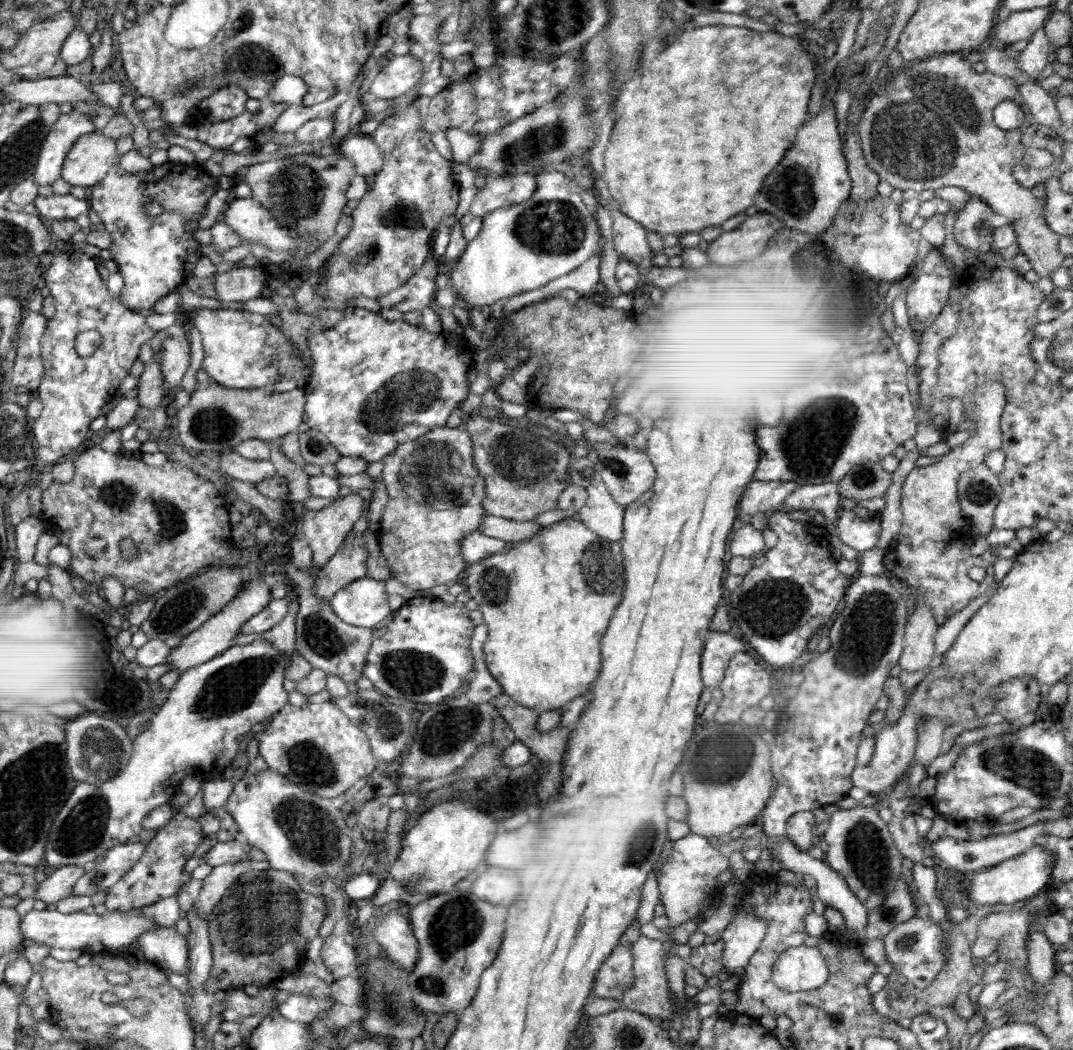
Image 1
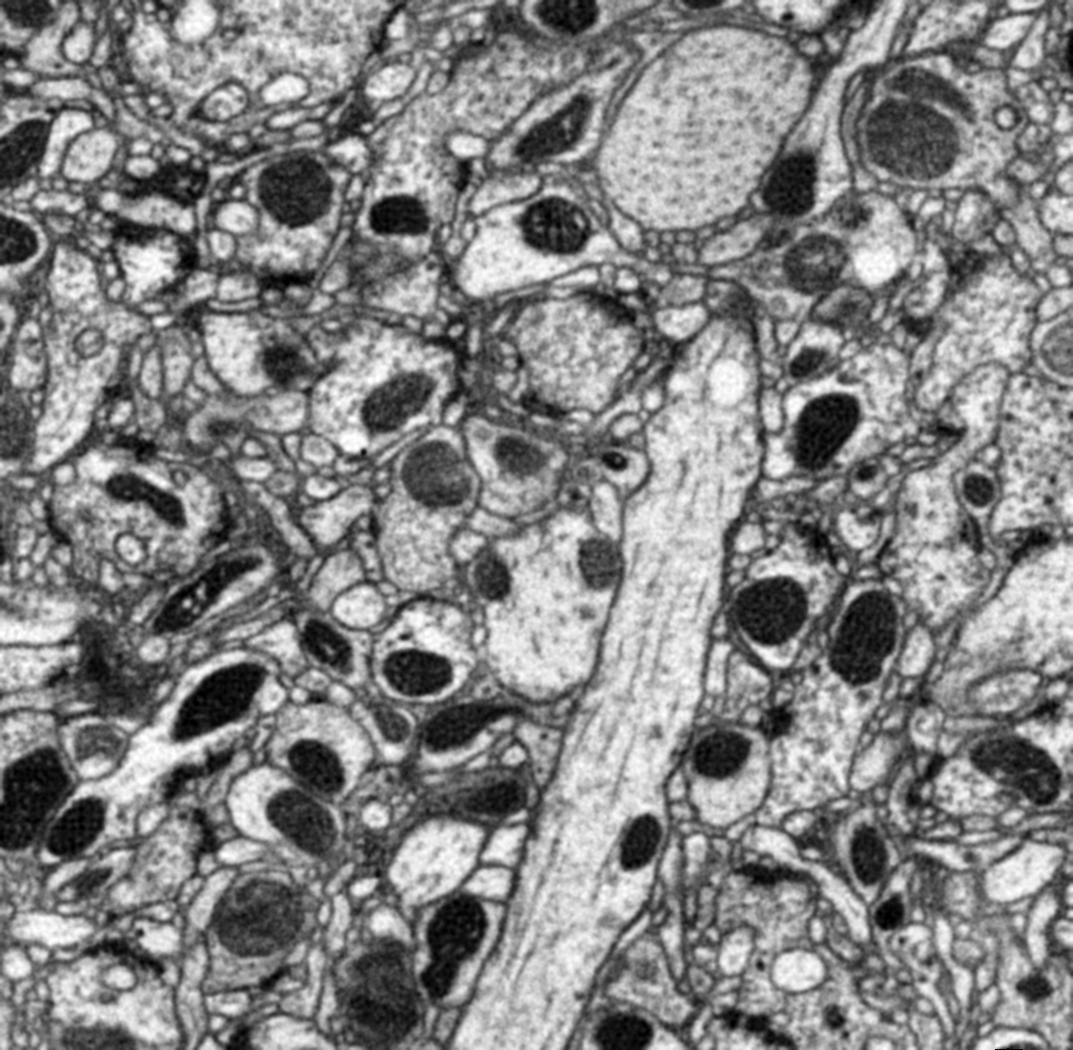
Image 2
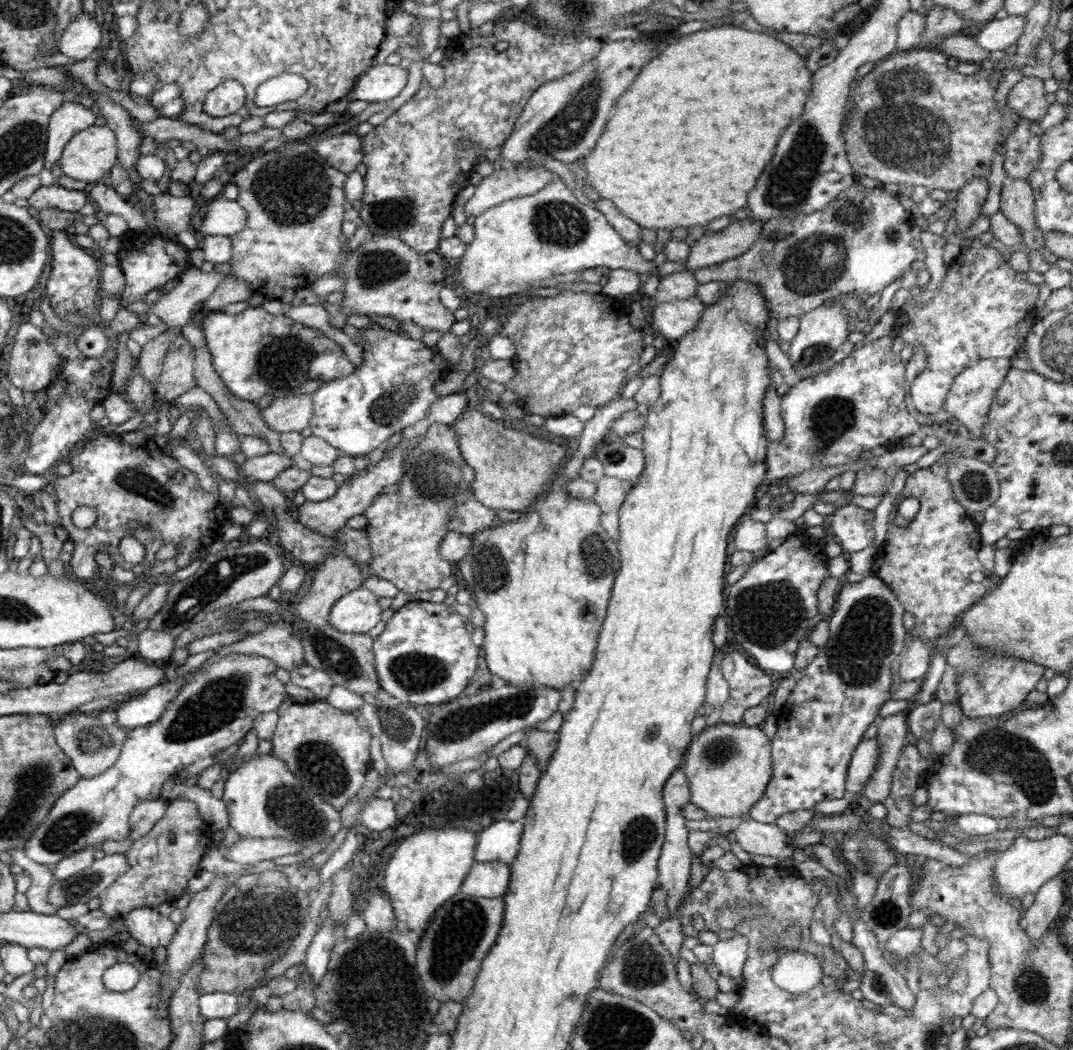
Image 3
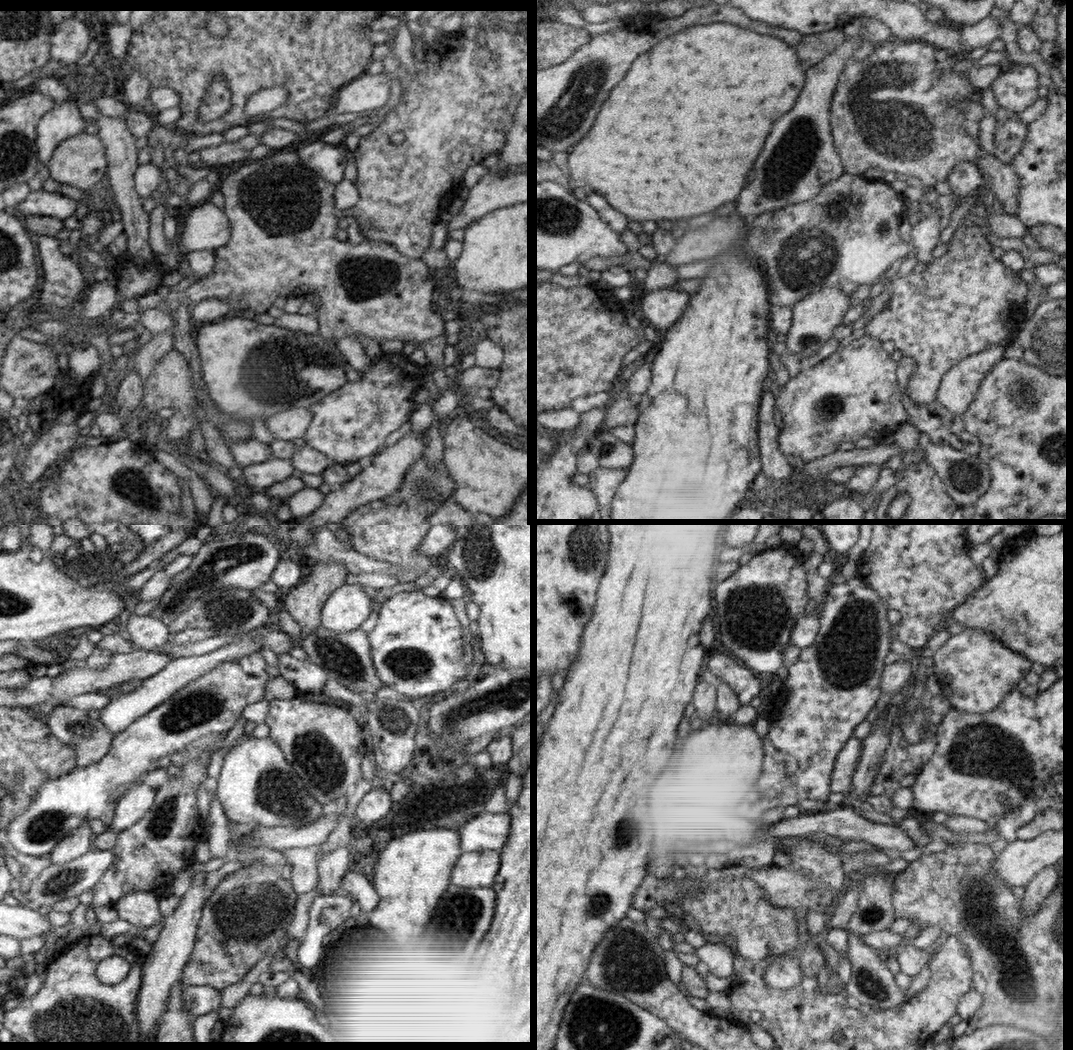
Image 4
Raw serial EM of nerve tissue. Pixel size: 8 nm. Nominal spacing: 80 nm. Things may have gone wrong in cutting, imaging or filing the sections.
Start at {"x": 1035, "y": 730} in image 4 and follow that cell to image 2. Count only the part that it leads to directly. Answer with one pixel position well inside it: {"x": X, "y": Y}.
{"x": 1033, "y": 764}

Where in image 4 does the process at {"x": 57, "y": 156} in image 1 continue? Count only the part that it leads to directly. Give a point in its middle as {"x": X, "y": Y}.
{"x": 64, "y": 121}

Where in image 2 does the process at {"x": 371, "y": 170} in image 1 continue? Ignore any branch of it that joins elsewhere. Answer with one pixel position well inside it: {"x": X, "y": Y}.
{"x": 352, "y": 151}

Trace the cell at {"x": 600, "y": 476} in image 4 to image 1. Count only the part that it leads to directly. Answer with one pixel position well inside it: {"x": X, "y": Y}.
{"x": 603, "y": 517}

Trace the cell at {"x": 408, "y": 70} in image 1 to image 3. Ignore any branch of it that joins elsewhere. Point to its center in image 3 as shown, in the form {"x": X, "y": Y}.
{"x": 382, "y": 83}

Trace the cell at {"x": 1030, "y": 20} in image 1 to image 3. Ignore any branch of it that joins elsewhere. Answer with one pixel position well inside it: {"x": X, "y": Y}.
{"x": 999, "y": 35}

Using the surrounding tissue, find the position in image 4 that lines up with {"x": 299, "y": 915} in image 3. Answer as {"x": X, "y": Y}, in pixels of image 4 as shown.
{"x": 292, "y": 907}

